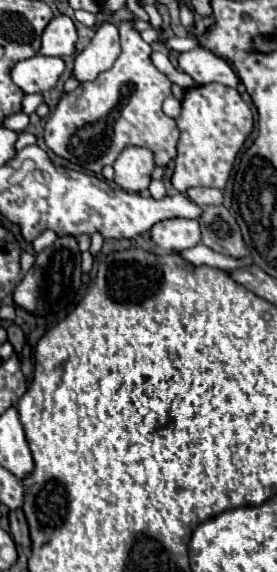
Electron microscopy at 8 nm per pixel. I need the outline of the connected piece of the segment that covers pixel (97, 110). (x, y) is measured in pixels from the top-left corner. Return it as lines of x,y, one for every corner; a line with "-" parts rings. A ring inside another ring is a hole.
135,19
121,21
119,35
121,35
121,49
123,51
117,57
117,61
113,63
113,67
109,71
103,71
97,79
85,81
75,91
67,93
59,101
53,115
49,115
47,125
45,125
45,135
43,135
45,145
57,157
63,157
63,159
67,159
67,161
79,165
81,169
91,171
91,173
101,173
101,169
105,165
113,165
113,161
119,157
119,153
127,145
141,145
141,147
151,149
155,153
157,165
169,165
169,161
175,159
175,155
177,155
177,141
179,141
177,123
161,111
165,97
171,95
171,81
165,73
161,73
153,65
153,61
151,61
153,49
151,49
151,45
147,45
141,39
139,29
135,27

